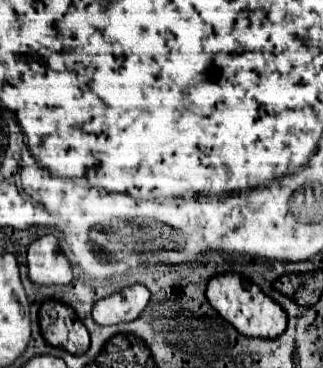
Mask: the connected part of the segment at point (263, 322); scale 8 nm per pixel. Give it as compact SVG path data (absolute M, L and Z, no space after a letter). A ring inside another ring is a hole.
M223 273L211 277L207 285L207 299L225 321L235 325L237 331L247 337L277 337L287 327L287 313L283 311L283 307L269 299L253 281L243 279L237 273Z

